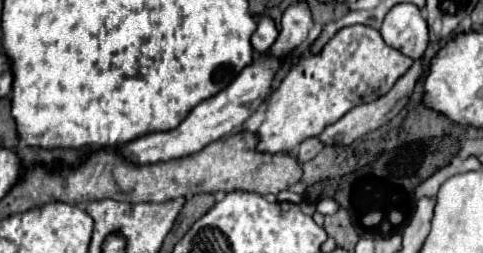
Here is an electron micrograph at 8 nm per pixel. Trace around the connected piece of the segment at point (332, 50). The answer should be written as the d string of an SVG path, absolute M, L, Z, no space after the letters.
M368 25L340 29L318 55L306 53L288 69L282 81L266 99L266 119L256 129L258 153L294 153L296 147L320 135L320 131L360 103L376 101L410 69L414 61L388 47L380 31Z

